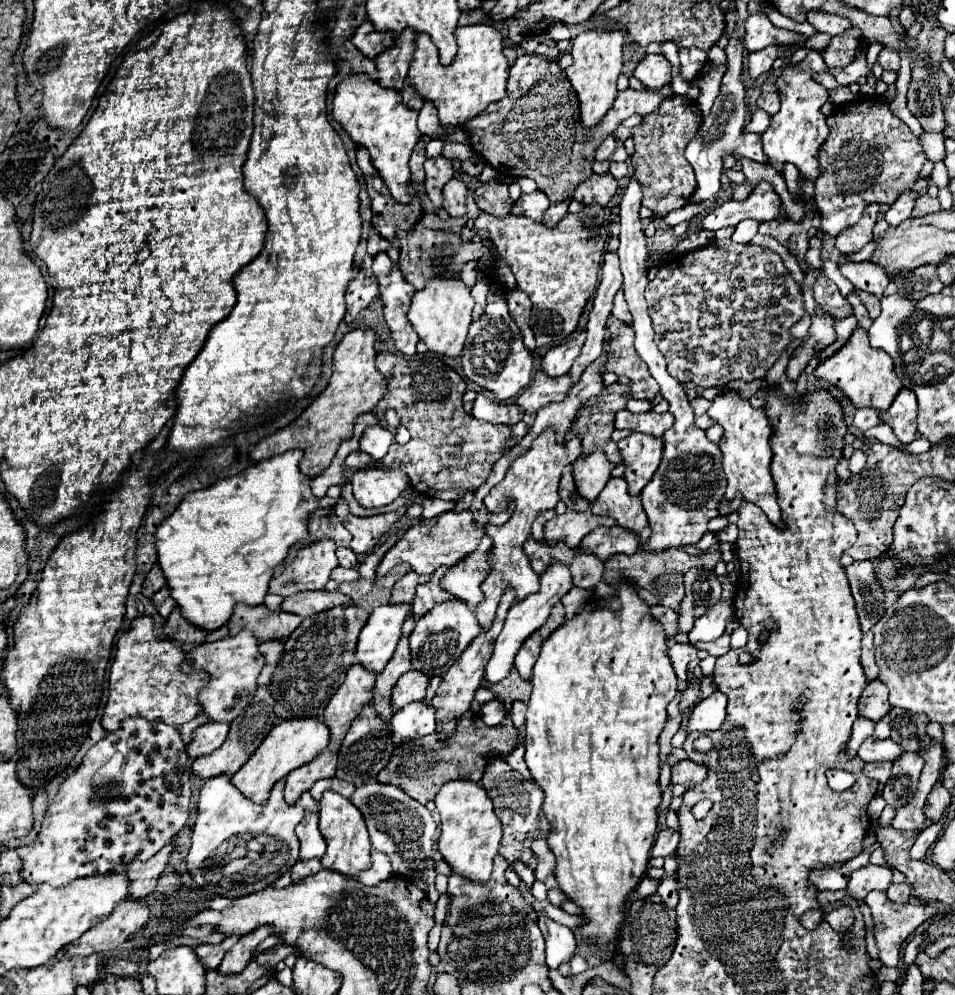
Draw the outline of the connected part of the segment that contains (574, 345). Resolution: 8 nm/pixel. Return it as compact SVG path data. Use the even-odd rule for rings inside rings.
M581 329L575 339L565 341L563 345L551 347L543 357L543 371L547 371L551 377L559 377L567 373L585 343L585 335L587 335L587 329Z

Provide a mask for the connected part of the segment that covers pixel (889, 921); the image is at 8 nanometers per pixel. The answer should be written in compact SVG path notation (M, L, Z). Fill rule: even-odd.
M871 891L867 897L865 897L865 903L871 907L873 911L873 923L875 923L875 929L873 929L873 937L875 937L875 943L877 943L877 949L879 949L879 961L883 965L891 965L891 967L897 967L899 963L899 949L903 945L903 941L925 921L933 919L935 913L937 913L937 907L933 903L895 903L891 901L883 891Z

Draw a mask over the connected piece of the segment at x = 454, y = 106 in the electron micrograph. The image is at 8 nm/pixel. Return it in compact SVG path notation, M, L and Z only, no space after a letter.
M465 25L455 29L459 51L451 65L441 65L439 51L433 43L427 43L427 33L417 35L415 53L409 63L409 83L415 91L433 101L443 125L463 125L467 119L479 115L489 103L499 101L505 95L505 83L509 75L509 63L503 51L503 33L493 25Z

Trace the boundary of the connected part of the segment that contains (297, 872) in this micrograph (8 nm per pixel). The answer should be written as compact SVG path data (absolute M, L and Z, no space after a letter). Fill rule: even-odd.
M311 859L311 861L297 861L291 869L291 881L297 883L309 875L315 875L317 871L321 871L321 861L319 859Z

